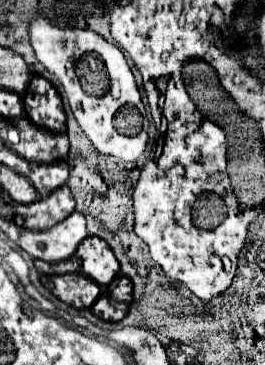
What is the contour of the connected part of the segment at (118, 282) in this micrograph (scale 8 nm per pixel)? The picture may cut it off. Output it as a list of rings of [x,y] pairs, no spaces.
[[[122,274],[116,276],[110,284],[100,288],[98,300],[92,304],[92,312],[110,322],[118,322],[126,316],[132,302],[132,282]]]

